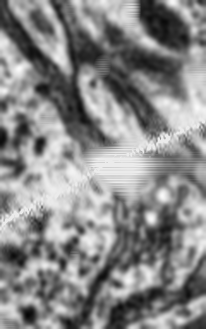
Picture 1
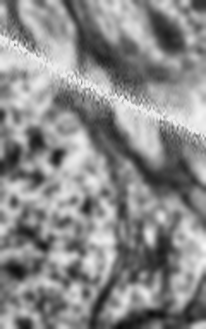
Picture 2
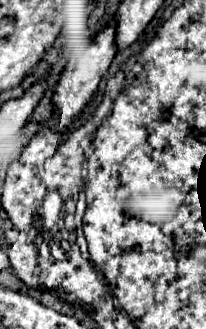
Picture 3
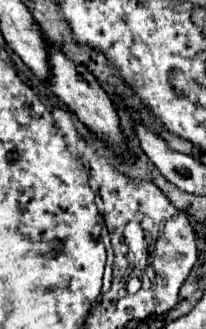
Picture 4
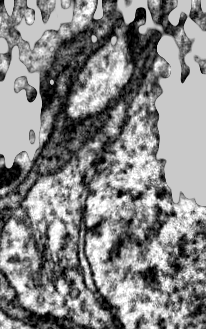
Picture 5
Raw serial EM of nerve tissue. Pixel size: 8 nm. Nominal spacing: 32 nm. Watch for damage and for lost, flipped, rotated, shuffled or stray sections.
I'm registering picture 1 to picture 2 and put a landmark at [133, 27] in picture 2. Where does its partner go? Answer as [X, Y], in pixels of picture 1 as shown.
[119, 15]

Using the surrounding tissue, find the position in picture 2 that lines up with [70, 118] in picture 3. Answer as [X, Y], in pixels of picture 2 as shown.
[138, 145]

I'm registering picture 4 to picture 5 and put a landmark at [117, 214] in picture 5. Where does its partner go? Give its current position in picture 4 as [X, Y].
[70, 231]

